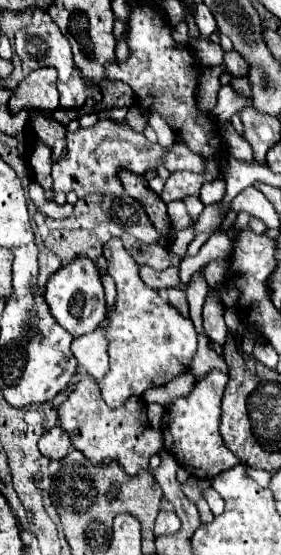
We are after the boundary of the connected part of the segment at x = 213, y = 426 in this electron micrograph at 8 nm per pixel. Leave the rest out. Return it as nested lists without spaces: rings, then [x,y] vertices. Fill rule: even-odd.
[[[210,370],[204,378],[196,380],[192,392],[184,398],[176,398],[168,408],[164,408],[162,416],[162,436],[164,448],[176,458],[178,466],[184,468],[190,476],[212,480],[220,472],[234,468],[240,460],[224,446],[222,436],[218,432],[220,424],[220,400],[218,392],[224,392],[228,382],[228,374],[220,370]]]

